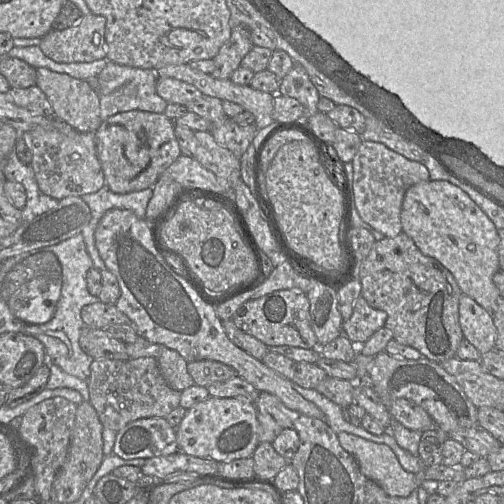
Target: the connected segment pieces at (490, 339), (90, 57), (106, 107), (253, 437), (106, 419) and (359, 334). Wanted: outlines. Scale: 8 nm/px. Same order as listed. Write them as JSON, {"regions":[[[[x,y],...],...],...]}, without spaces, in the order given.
{"regions":[[[[463,293],[459,301],[459,322],[464,339],[481,355],[495,349],[497,329],[492,314]]],[[[90,13],[63,30],[50,30],[39,47],[57,63],[93,62],[106,59],[106,18]]],[[[107,61],[103,70],[96,77],[96,92],[100,103],[102,121],[109,117],[131,110],[163,113],[167,102],[156,92],[157,74],[154,70],[135,68]]],[[[210,396],[189,408],[176,429],[179,451],[216,462],[251,457],[259,444],[257,413],[255,404],[248,400]]],[[[93,359],[87,381],[89,403],[105,428],[119,432],[125,425],[142,418],[163,417],[179,406],[181,392],[172,389],[160,373],[157,359]]],[[[359,296],[354,302],[350,319],[342,323],[342,332],[353,344],[360,346],[385,326],[386,319],[386,312],[372,308],[362,296]]]]}

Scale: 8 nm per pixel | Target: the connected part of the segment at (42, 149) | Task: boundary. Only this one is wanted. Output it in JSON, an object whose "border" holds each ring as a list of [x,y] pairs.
{"border":[[[34,129],[20,133],[31,149],[31,166],[39,189],[44,194],[61,200],[69,196],[83,196],[97,192],[105,185],[104,174],[96,153],[94,134],[76,130],[62,133],[58,130]]]}

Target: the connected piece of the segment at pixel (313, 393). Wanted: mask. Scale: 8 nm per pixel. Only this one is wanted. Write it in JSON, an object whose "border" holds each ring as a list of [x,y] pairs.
{"border":[[[292,383],[293,388],[306,400],[315,404],[324,414],[325,422],[336,433],[347,432],[379,443],[379,437],[372,433],[361,430],[361,426],[355,426],[347,422],[343,417],[343,408],[332,402],[315,389],[303,388]]]}

